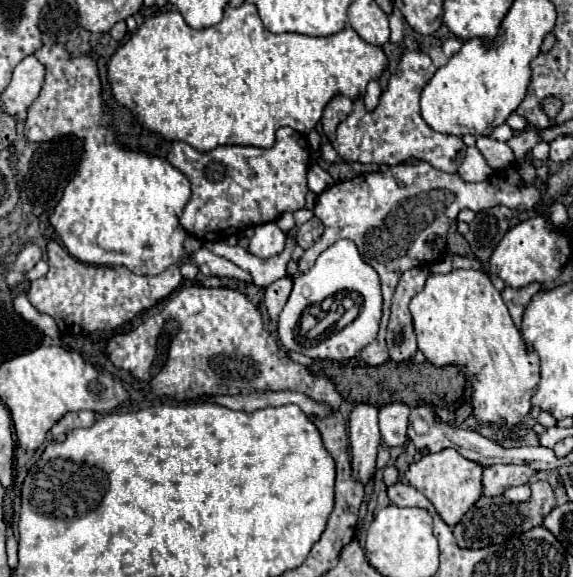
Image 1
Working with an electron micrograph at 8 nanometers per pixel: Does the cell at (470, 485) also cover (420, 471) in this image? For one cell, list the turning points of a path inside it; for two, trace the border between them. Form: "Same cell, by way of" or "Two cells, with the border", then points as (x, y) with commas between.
Same cell, by way of (468, 488), (443, 482)

